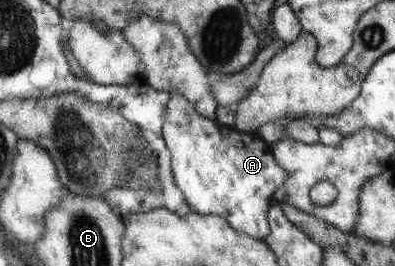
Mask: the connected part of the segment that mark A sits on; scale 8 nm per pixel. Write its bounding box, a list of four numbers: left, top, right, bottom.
[162,91,288,240]

